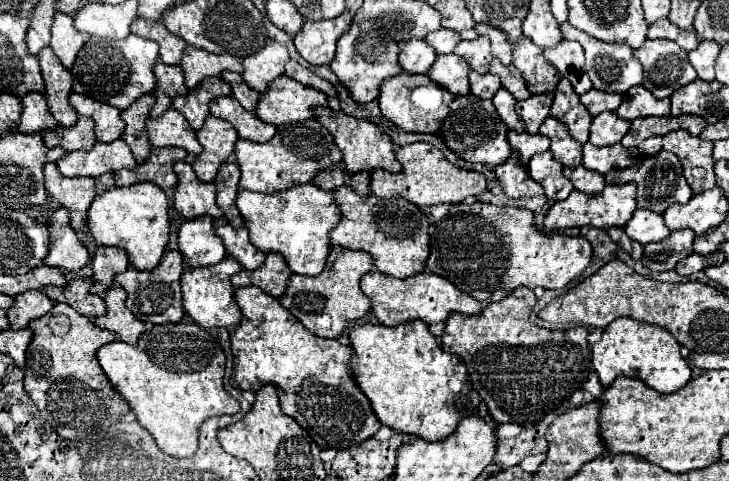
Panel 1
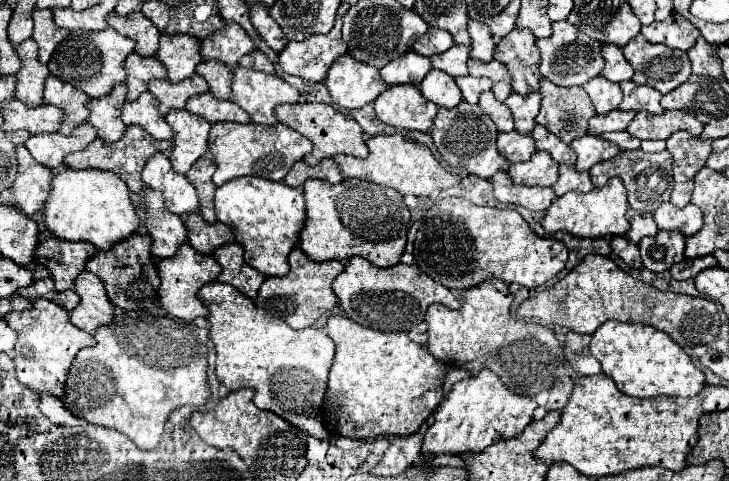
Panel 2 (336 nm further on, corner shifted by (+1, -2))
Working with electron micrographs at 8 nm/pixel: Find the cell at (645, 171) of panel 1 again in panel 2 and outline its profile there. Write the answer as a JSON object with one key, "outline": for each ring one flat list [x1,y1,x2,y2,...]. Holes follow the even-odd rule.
{"outline":[[641,149,635,151,621,151,617,157,611,157,609,161,601,161,593,165,591,181,595,187,603,187,611,177,619,177,625,183,627,199,631,209,643,209,643,211,655,211,661,203,669,201,673,191,673,159,669,151,659,153,645,153]]}

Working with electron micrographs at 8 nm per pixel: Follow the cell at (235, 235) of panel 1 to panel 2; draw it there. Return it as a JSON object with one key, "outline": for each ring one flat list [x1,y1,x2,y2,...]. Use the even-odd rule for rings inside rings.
{"outline":[[189,213,183,219,183,223,187,227,187,241,189,241,189,245,193,249,197,249,199,253,211,255,213,249,217,249,219,245,225,245,225,243,235,241,233,231,227,225,223,225,219,221,207,223,197,213]]}

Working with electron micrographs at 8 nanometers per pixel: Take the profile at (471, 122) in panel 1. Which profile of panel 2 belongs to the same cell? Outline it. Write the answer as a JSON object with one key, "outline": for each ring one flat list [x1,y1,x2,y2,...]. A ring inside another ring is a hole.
{"outline":[[461,101,453,109,439,109,433,119,431,137,443,161,449,163,451,167,463,167,481,179,491,179,497,171,509,169,509,161,505,161,505,157,497,153,497,145,495,145,497,129,489,119,489,115,481,111,479,105,469,105,467,101]]}

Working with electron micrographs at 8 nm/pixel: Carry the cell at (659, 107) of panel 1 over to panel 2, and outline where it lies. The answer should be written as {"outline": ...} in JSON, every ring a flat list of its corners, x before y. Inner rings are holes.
{"outline":[[623,81,623,101,619,105,621,111,649,111,649,113,661,113,661,93,645,87,645,85,635,85,633,81]]}

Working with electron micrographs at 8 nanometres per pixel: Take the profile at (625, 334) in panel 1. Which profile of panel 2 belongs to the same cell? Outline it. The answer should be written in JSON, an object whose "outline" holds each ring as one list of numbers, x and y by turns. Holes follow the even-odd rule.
{"outline":[[605,321,593,333,589,351,601,363,601,371,615,381,621,393,629,397,693,397,705,387,705,375,693,365,691,357,667,333,649,325]]}

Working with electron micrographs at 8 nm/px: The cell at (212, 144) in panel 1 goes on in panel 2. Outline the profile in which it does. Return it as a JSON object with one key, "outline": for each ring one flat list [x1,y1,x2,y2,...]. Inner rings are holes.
{"outline":[[177,109,165,115,165,121,171,125,175,137,173,137,173,151,171,151,171,165,177,173,187,173,191,165,205,155,209,147,209,129,211,125,197,117,187,113,185,109]]}

